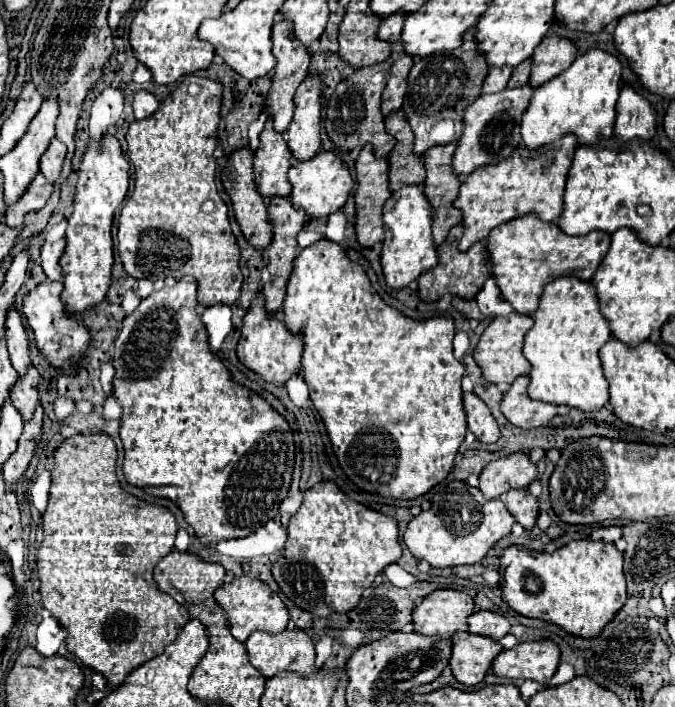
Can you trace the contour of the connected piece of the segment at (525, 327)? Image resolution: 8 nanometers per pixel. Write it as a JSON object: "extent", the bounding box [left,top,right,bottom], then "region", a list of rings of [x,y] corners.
{"extent":[474,312,534,384],"region":[[[510,312],[508,316],[498,316],[488,324],[484,334],[480,336],[478,346],[474,348],[474,360],[480,366],[482,376],[490,384],[500,384],[500,382],[512,384],[514,378],[528,374],[530,364],[522,354],[522,342],[524,342],[524,334],[532,328],[532,324],[534,322],[530,316],[520,316],[516,312]]]}

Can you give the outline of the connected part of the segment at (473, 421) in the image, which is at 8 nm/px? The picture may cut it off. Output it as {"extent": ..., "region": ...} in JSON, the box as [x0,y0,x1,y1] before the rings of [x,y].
{"extent":[464,394,500,444],"region":[[[464,394],[464,410],[468,418],[468,430],[484,444],[492,444],[500,438],[496,420],[492,418],[488,406],[476,394]]]}

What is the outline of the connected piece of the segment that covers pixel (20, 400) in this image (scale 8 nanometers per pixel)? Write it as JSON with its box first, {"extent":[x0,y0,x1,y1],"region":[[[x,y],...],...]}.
{"extent":[10,366,38,420],"region":[[[28,366],[28,374],[24,374],[24,378],[18,378],[16,384],[12,386],[12,396],[10,400],[14,402],[14,406],[20,410],[22,418],[28,420],[32,418],[32,412],[38,404],[38,370],[34,366]]]}

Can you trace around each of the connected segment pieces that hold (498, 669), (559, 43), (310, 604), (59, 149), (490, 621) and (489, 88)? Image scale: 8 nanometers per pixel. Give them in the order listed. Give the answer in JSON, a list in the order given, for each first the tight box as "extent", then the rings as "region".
[{"extent":[492,642,560,686],"region":[[[522,642],[512,650],[502,650],[492,662],[492,670],[500,678],[534,680],[548,686],[560,662],[560,650],[554,642]]]},{"extent":[528,36,576,88],"region":[[[556,36],[544,38],[540,46],[532,54],[532,74],[528,86],[538,88],[544,82],[562,74],[576,58],[576,46],[570,40],[562,40]]]},{"extent":[272,482,402,618],"region":[[[320,482],[304,494],[300,510],[290,518],[284,556],[272,564],[272,576],[294,606],[328,618],[334,612],[354,610],[362,590],[370,588],[376,576],[400,556],[402,546],[394,518],[350,500],[334,482]]]},{"extent":[40,138,66,182],"region":[[[52,138],[48,150],[40,158],[40,172],[46,176],[48,182],[56,182],[56,178],[60,176],[64,156],[66,156],[66,146],[58,138]]]},{"extent":[468,610,510,640],"region":[[[480,610],[468,618],[468,632],[478,634],[478,636],[486,636],[492,640],[500,640],[510,632],[510,622],[500,614]]]},{"extent":[482,66,512,94],"region":[[[508,66],[490,68],[488,76],[484,80],[484,86],[482,86],[482,94],[492,94],[492,92],[504,90],[508,80],[510,80],[510,74],[512,74],[512,68],[508,68]]]}]

